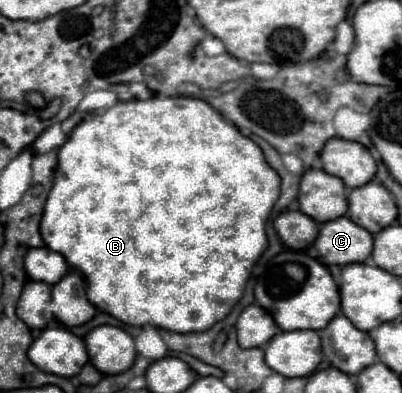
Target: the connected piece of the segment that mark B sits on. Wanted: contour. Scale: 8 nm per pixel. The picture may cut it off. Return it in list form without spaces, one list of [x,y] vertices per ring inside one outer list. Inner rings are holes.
[[[154,96],[150,100],[116,102],[104,114],[94,114],[88,120],[82,120],[70,132],[66,144],[58,150],[56,174],[58,178],[54,176],[54,186],[48,194],[40,222],[40,232],[46,246],[62,254],[66,262],[84,276],[86,296],[96,308],[130,326],[150,324],[170,332],[202,332],[230,314],[232,306],[242,298],[254,262],[268,246],[264,226],[274,202],[280,196],[280,176],[266,164],[262,150],[250,138],[242,136],[238,128],[210,104],[186,96]]]

